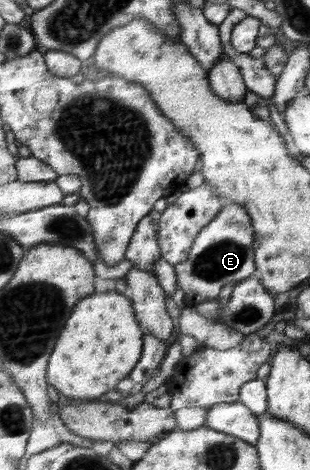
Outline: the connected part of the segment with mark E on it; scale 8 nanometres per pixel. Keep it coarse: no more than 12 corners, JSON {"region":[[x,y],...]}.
{"region":[[228,204],[174,266],[186,308],[255,270],[253,220]]}

